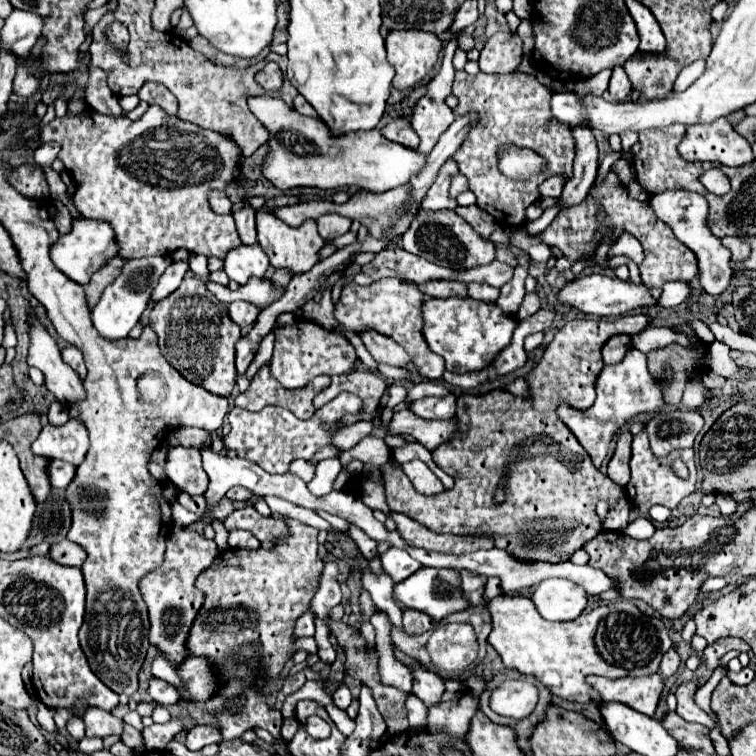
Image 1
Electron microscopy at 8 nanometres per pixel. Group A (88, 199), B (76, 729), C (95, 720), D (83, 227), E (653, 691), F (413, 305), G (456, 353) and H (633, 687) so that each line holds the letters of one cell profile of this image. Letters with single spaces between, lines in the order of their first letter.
A
B
C
D
E H
F
G

